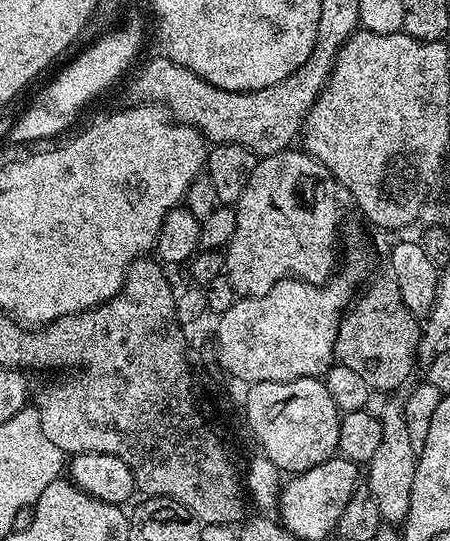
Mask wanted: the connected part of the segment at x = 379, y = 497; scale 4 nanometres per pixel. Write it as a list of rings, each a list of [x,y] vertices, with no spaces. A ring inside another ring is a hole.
[[[393,393],[379,410],[382,440],[379,441],[378,451],[366,464],[367,479],[365,485],[371,489],[375,505],[384,522],[394,525],[402,524],[410,509],[411,489],[414,485],[415,469],[417,468],[417,448],[411,441],[411,433],[407,430],[405,420],[405,401],[400,394]]]

